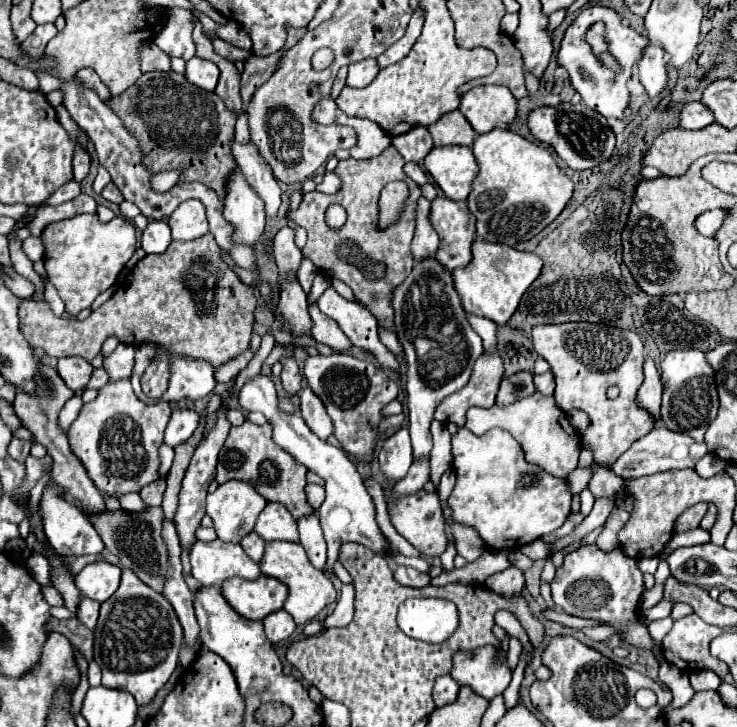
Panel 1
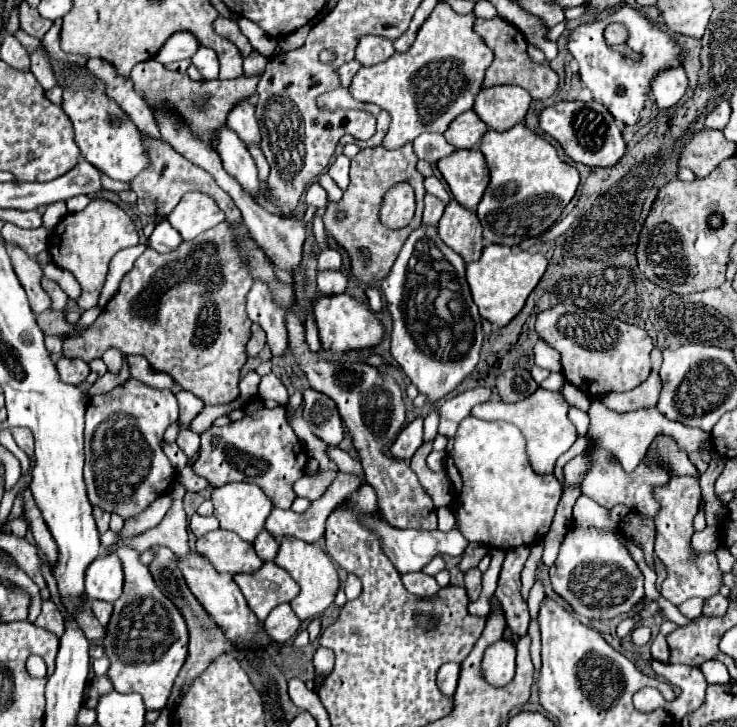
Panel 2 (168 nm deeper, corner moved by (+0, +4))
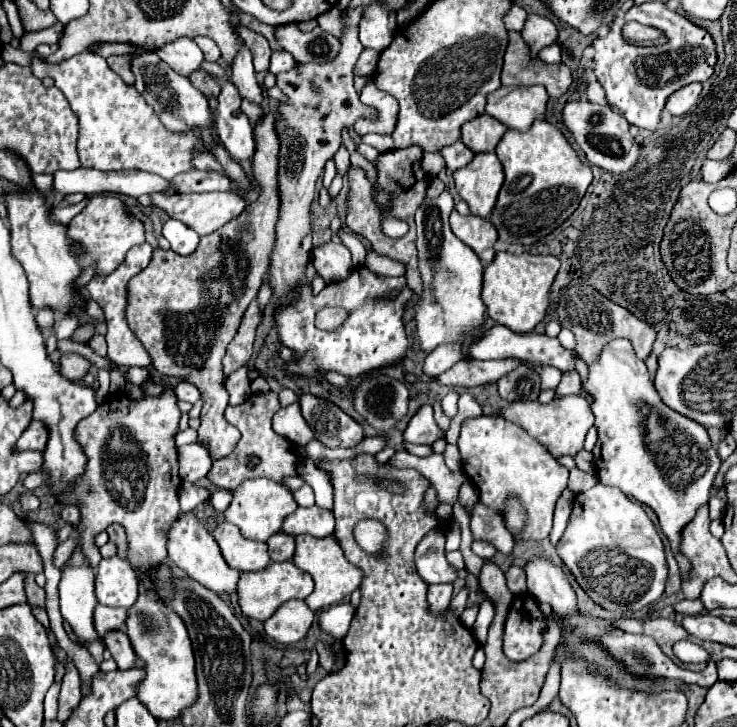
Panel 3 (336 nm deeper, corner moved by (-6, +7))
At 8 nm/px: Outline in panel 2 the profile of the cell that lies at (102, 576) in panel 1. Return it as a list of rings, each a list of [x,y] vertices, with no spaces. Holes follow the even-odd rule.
[[[115,553],[97,557],[85,571],[85,593],[91,599],[113,603],[123,589],[123,569]]]

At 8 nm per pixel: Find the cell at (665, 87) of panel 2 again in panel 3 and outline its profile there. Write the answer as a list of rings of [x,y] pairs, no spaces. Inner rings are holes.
[[[687,84],[687,86],[683,86],[681,90],[677,90],[675,94],[669,96],[665,108],[673,116],[683,116],[697,104],[699,94],[701,94],[701,84]]]

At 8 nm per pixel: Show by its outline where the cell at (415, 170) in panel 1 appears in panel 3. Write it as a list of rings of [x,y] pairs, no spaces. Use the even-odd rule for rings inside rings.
[[[423,154],[423,160],[421,160],[421,166],[423,166],[423,170],[427,172],[427,176],[437,176],[443,168],[445,168],[445,160],[443,160],[443,156],[441,154]]]

